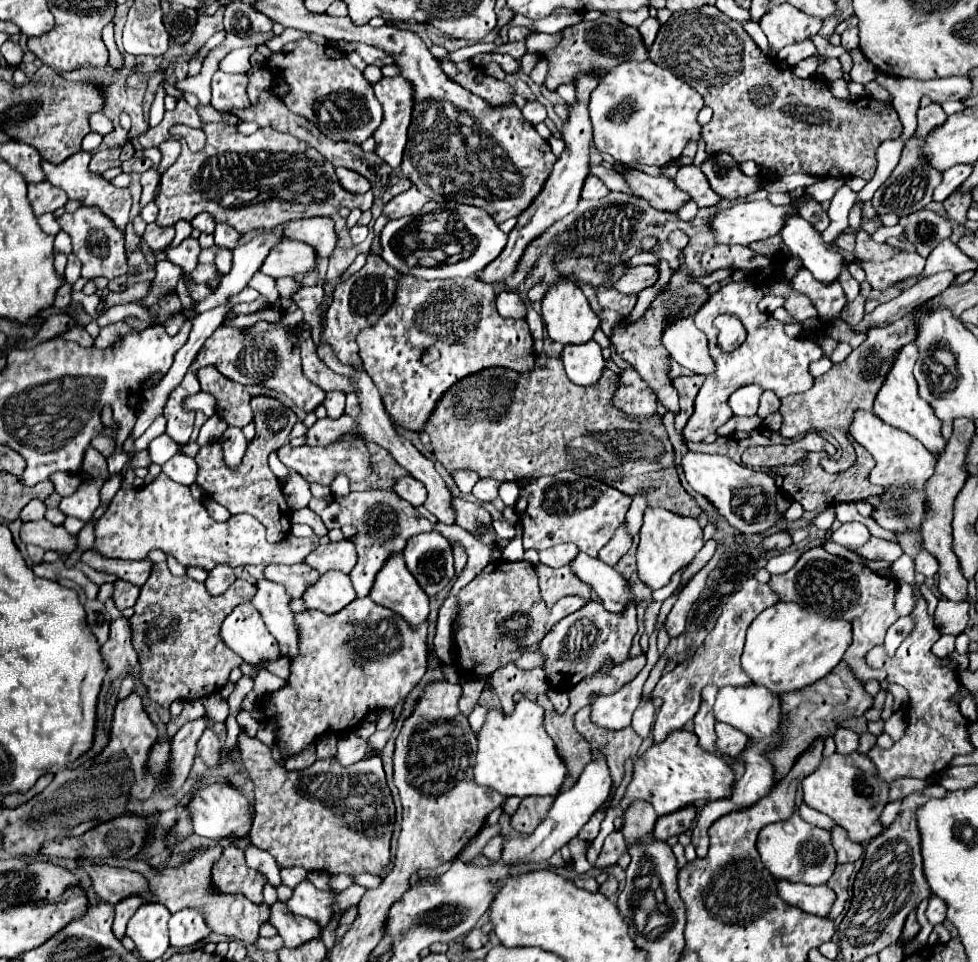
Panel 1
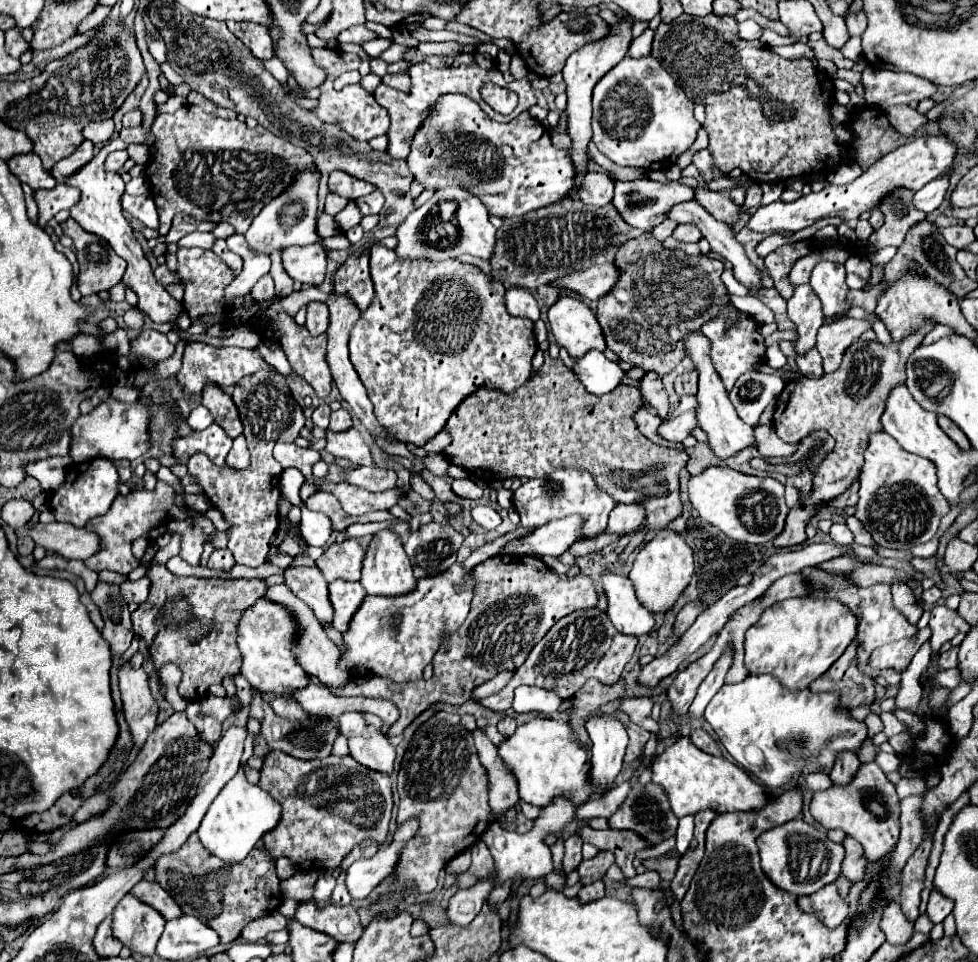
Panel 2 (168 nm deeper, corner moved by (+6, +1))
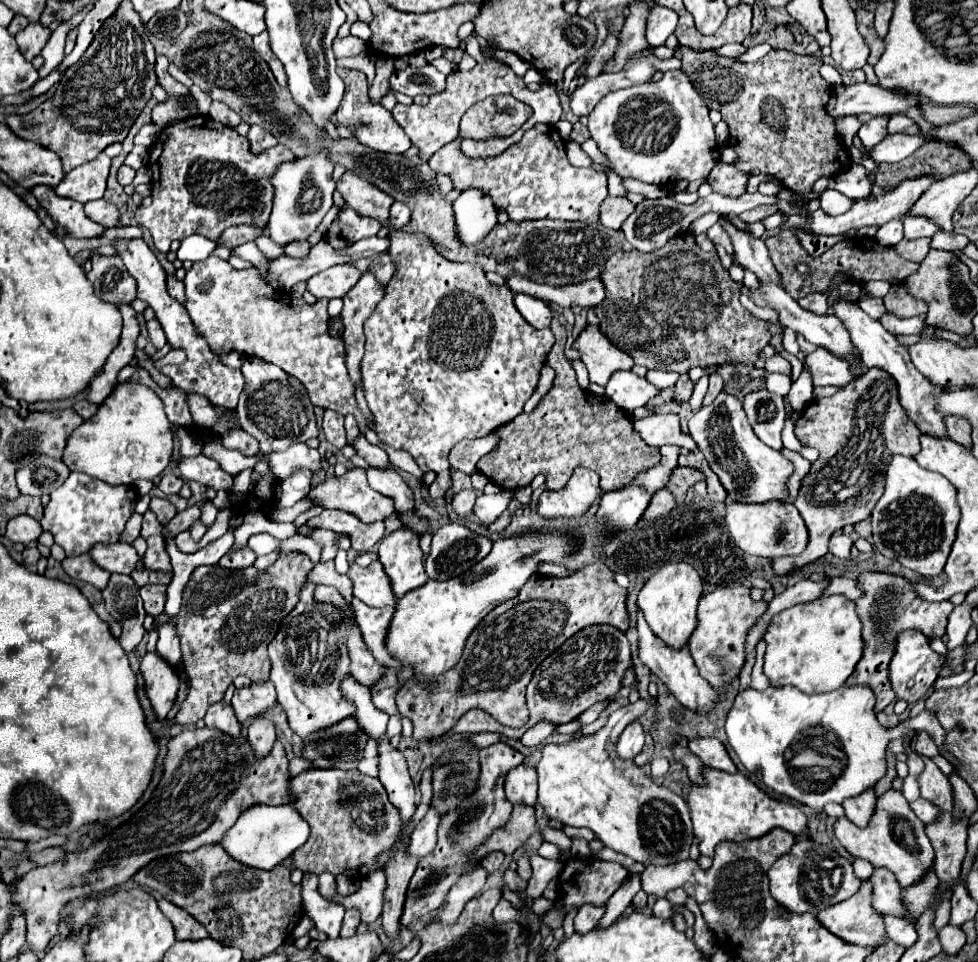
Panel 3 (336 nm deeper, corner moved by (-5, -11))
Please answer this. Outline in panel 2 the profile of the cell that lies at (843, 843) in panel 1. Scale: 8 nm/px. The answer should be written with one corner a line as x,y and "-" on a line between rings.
846,836
842,846
846,848
846,856
842,860
842,874
850,880
850,882
856,882
856,880
862,880
864,878
864,872
866,872
866,856
864,856
864,850
860,848
860,844

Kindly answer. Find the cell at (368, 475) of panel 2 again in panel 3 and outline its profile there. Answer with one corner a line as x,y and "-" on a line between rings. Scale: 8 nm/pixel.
351,468
347,474
343,476
327,476
325,480
321,480
317,486
311,488
311,492
307,494
307,498
321,508
327,510
343,510
349,512
353,516
357,516
361,522
365,524
373,524
379,520
385,520
393,514
393,504
391,498
379,496
379,492
375,492
369,484
367,484
367,474
363,468

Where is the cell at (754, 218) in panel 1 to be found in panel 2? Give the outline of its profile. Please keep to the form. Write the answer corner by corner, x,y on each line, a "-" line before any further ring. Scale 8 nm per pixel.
940,130
940,134
918,136
916,140
908,142
908,144
896,148
894,152
890,152
888,156
880,158
876,164
872,164
872,168
868,168
852,184
846,184
846,186
826,184
824,190
810,192
808,196
800,196
796,202
786,204
782,200
776,200
772,204
760,206
746,222
746,228
754,230
754,232
770,232
770,234
772,232
798,232
806,226
812,226
820,218
828,218
828,216
842,216
846,220
858,218
864,210
878,206
878,202
898,186
904,186
910,190
920,190
924,184
928,184
936,176
950,170
956,156
958,156
958,144
944,130

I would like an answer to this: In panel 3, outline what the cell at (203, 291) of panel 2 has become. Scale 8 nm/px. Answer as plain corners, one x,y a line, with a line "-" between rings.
209,256
203,262
195,262
185,276
185,308
191,316
191,322
199,336
203,336
215,356
223,356
229,352
239,352
249,358
259,358
269,364
277,364
287,374
295,376
309,392
311,404
323,410
335,410
339,414
353,414
361,436
367,432
367,418
359,410
355,400
355,384
349,378
349,370
345,366
345,342
341,336
329,336
329,300
317,300
317,304
309,306
303,298
293,298
291,292
281,292
265,284
255,268
235,270
227,260
217,256

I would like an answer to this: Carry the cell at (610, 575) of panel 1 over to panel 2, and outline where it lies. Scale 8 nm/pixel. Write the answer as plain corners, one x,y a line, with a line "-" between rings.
610,570
600,576
604,594
608,598
608,618
622,634
642,636
654,628
652,612
648,612
636,598
634,586
628,578
612,574

